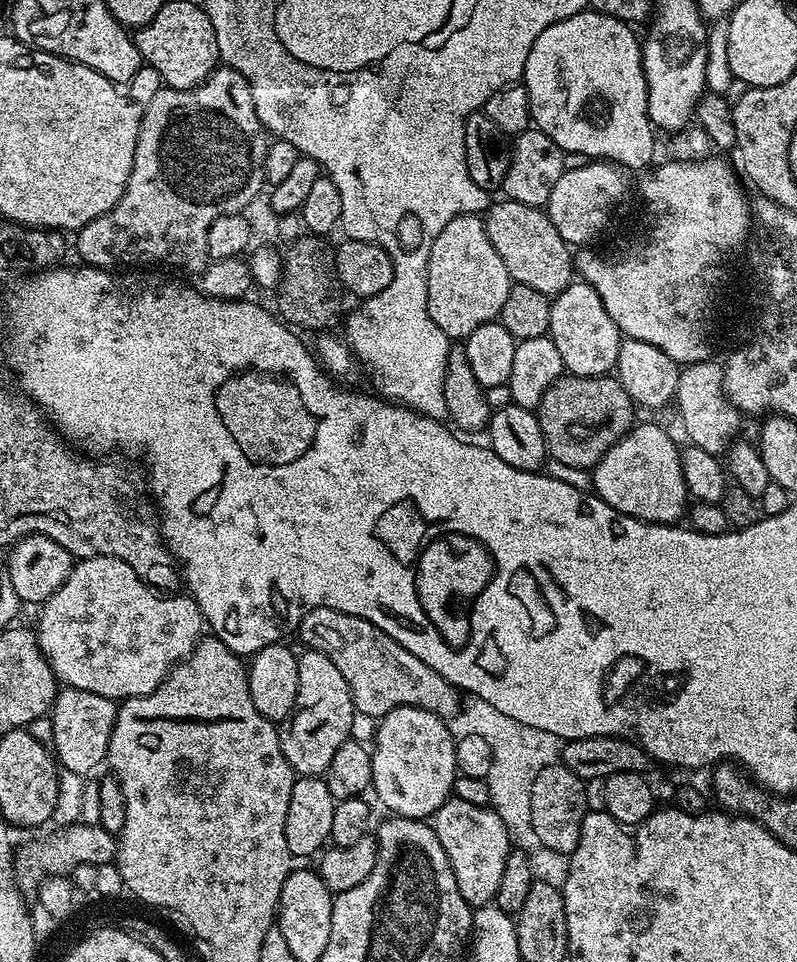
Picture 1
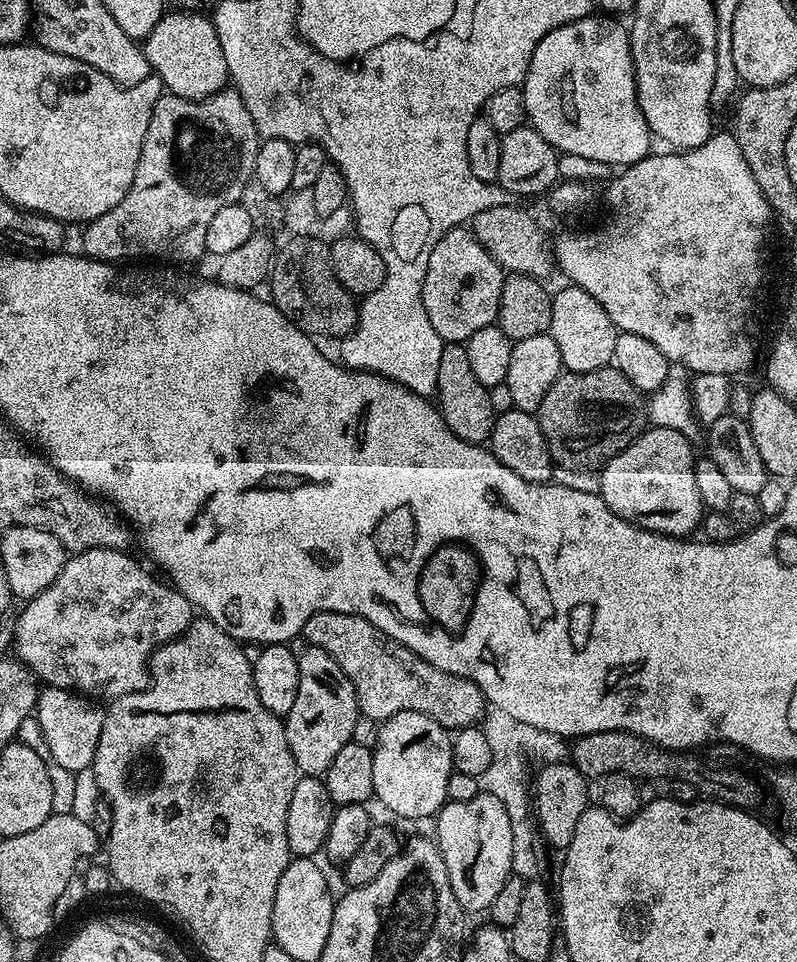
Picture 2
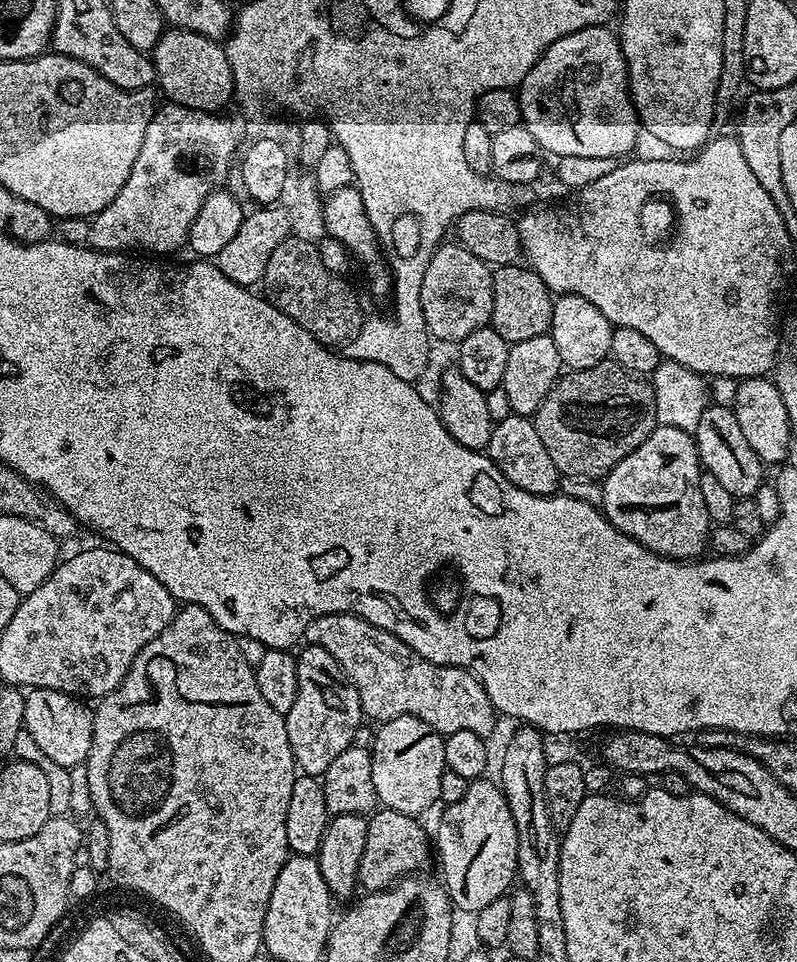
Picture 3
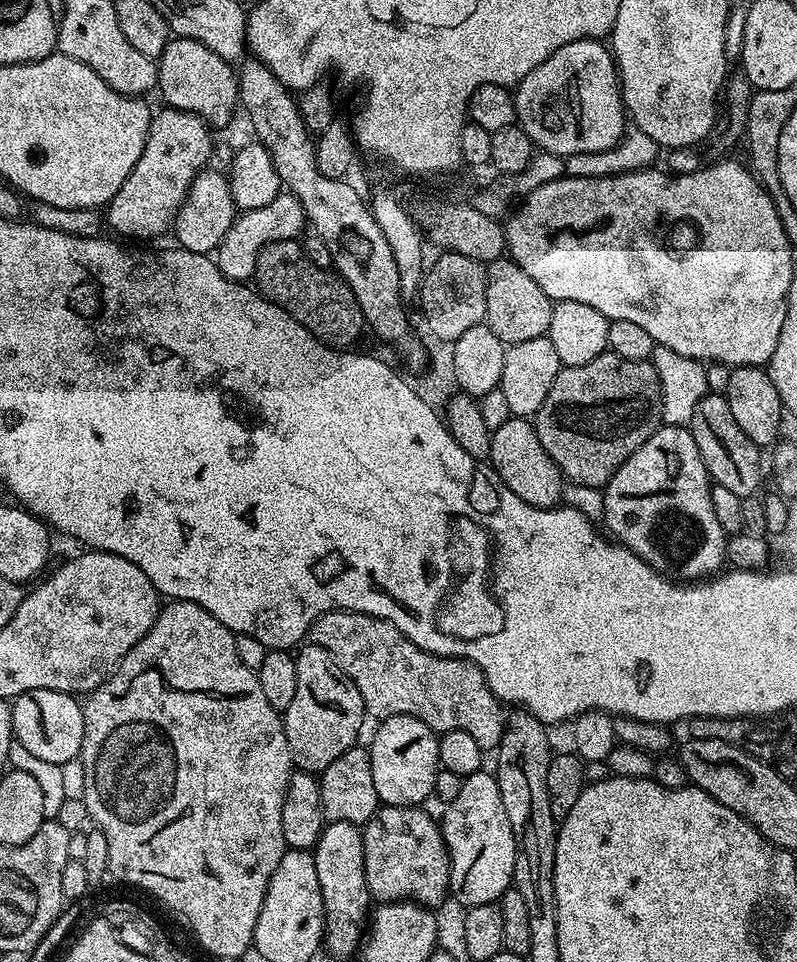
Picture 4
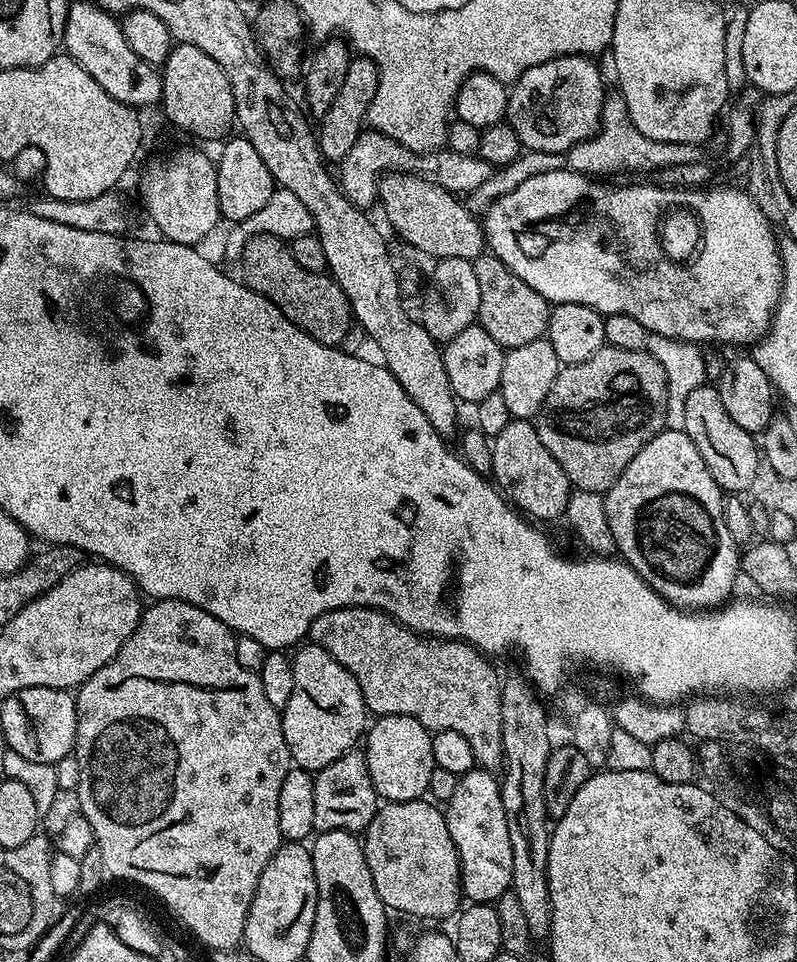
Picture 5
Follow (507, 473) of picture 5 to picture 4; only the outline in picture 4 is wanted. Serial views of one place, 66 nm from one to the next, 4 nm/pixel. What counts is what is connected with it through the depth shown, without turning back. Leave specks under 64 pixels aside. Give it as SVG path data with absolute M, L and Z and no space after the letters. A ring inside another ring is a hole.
M513 418L502 422L502 426L498 426L498 430L491 433L487 459L494 471L500 475L501 482L510 486L510 490L514 490L514 494L518 494L522 502L530 502L530 506L539 508L554 508L561 503L565 477L554 458L546 454L531 419Z

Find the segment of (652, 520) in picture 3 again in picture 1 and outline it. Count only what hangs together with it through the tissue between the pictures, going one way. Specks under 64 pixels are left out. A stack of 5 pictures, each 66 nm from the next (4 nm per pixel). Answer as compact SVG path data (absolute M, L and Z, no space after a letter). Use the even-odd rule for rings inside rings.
M637 423L596 464L592 472L595 495L630 518L675 525L685 519L690 508L680 453L681 449L676 448L666 429L656 424Z

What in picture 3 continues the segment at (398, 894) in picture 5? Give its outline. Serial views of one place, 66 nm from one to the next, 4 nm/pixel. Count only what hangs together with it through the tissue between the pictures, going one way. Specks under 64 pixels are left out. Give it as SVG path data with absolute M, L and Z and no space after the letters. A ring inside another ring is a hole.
M381 807L371 813L366 830L366 846L358 866L358 884L365 893L381 892L403 876L421 871L430 856L430 832L415 816L407 816L393 808Z

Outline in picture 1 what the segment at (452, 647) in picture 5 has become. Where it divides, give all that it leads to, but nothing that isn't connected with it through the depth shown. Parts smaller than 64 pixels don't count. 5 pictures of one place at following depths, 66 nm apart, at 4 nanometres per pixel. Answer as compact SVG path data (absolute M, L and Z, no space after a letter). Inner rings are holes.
M315 608L302 618L299 636L304 646L326 654L326 658L338 666L342 678L346 678L346 686L350 686L352 704L357 712L379 718L395 708L414 706L435 716L449 718L461 710L461 693L446 682L438 670L430 670L422 658L414 658L414 654L410 654L406 646L394 642L390 634L354 614Z

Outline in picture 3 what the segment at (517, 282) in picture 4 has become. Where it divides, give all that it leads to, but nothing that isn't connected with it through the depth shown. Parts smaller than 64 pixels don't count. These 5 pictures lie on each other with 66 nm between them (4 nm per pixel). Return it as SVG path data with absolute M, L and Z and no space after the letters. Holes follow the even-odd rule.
M523 263L499 265L493 271L494 310L490 326L510 346L526 342L526 338L538 338L549 335L552 326L552 301L554 293L548 289L546 282L531 267Z

